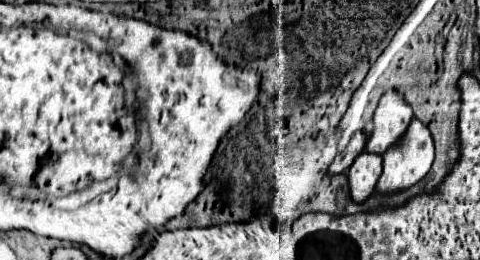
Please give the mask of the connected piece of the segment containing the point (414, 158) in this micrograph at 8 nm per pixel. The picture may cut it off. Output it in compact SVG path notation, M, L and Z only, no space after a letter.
M413 116L413 122L409 124L409 130L403 134L403 138L397 140L397 144L393 144L383 154L383 174L377 182L377 192L387 194L417 184L429 172L431 164L433 164L433 138L429 134L429 128Z

